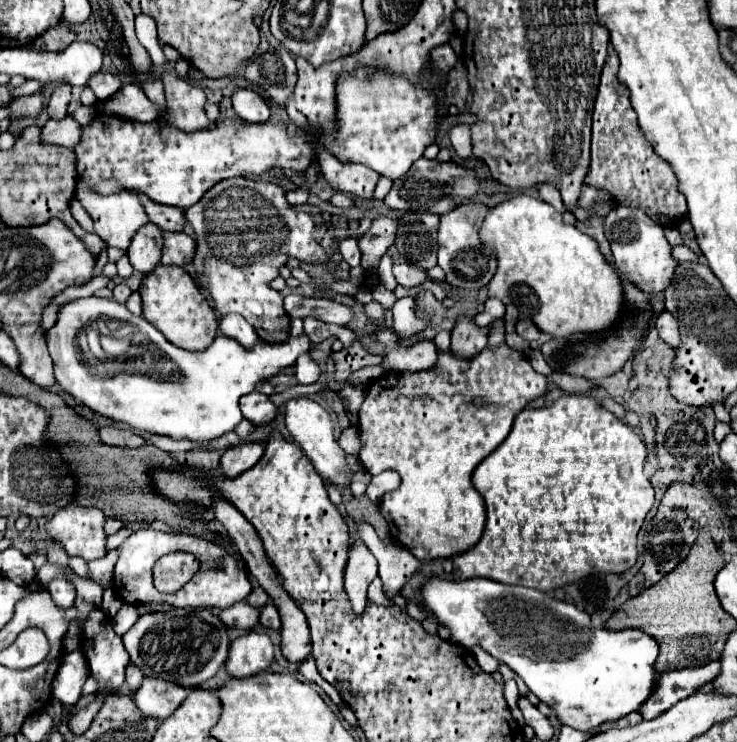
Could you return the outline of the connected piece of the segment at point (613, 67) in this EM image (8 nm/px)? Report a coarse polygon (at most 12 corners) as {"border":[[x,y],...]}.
{"border":[[613,51],[593,109],[585,183],[667,227],[687,217],[639,129]]}

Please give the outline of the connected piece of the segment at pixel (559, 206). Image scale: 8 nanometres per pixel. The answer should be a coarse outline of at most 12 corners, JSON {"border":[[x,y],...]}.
{"border":[[551,185],[539,187],[539,199],[565,211],[559,191]]}

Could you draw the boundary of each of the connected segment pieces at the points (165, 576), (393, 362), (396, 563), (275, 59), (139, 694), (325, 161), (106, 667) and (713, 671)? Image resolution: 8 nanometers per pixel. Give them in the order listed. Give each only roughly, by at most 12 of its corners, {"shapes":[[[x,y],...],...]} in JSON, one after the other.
{"shapes":[[[191,553],[163,555],[153,567],[155,587],[175,593],[199,571]],[[391,329],[377,331],[387,371],[419,373],[437,365],[433,341],[403,349]],[[355,521],[363,543],[379,561],[379,577],[395,595],[421,569],[405,547],[379,539],[365,521]],[[271,47],[247,67],[279,107],[297,83],[295,59]],[[144,677],[135,703],[147,717],[167,719],[189,689]],[[319,151],[319,169],[335,191],[373,197],[379,173]],[[103,609],[87,617],[87,661],[99,695],[95,715],[105,691],[125,681],[129,655]],[[715,661],[661,673],[641,707],[643,719],[659,717],[697,693],[721,671]]]}

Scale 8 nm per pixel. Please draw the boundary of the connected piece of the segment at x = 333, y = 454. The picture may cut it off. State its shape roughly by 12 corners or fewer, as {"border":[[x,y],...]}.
{"border":[[297,397],[285,425],[317,473],[349,487],[327,411]]}

